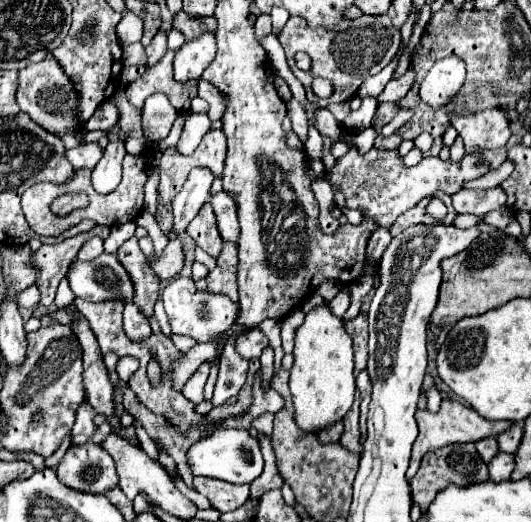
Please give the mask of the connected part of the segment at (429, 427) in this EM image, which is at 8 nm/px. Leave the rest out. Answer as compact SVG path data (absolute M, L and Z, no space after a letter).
M443 400L441 408L433 414L429 410L419 410L417 412L417 424L419 424L419 436L417 436L417 446L413 446L413 454L411 454L411 466L407 470L407 478L413 478L415 472L419 470L421 458L427 452L433 452L437 448L443 448L447 444L455 444L455 442L477 442L485 436L499 436L501 432L505 432L511 422L507 420L485 420L481 414L473 412L473 408L467 408L465 404L457 402L457 400Z

